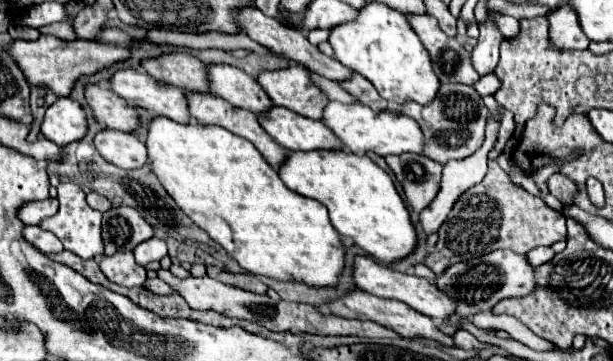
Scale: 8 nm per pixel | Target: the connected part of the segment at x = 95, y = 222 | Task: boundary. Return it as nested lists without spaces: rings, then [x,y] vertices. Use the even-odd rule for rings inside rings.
[[[60,183],[58,185],[58,199],[60,199],[60,211],[54,217],[44,219],[40,223],[40,227],[52,231],[64,243],[64,249],[74,251],[76,255],[80,255],[84,259],[102,255],[102,249],[104,249],[102,237],[100,237],[100,219],[102,219],[102,213],[94,211],[86,203],[86,193],[82,191],[82,187],[76,185],[76,183]]]

